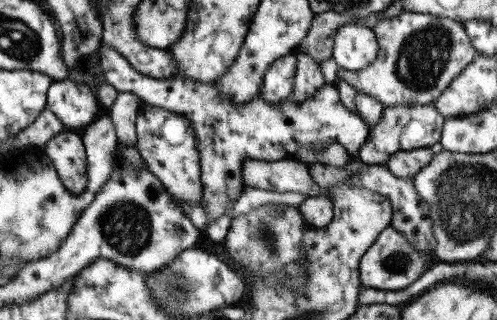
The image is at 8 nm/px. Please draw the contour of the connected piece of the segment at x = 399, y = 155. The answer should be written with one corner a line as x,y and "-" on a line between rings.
430,147
410,151
398,151
390,155
384,163
394,176
402,179
412,179
432,161
434,152

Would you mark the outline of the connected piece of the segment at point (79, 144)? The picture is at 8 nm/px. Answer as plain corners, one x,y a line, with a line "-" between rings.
62,131
49,140
43,150
64,186
75,195
84,192
88,168
81,135

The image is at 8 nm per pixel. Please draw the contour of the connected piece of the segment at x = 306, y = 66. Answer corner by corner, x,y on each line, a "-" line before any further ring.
297,50
297,72
294,76
294,88
290,99
296,104
308,100
314,92
320,90
326,84
321,72
321,66
309,58
306,52

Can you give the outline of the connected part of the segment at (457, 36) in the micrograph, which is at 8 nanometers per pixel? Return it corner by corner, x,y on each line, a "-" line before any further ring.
404,10
388,20
376,21
372,29
376,34
379,46
376,60
358,72
340,68
336,81
346,81
354,85
358,91
380,101
385,107
433,104
440,93
478,54
470,42
463,23
428,13

